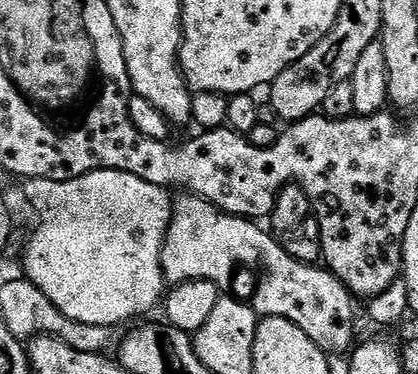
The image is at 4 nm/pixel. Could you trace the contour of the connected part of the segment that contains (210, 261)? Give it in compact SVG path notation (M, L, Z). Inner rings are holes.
M193 194L183 195L183 200L180 199L174 205L174 216L170 219L170 229L166 232L166 241L162 247L162 275L171 285L183 284L186 280L212 280L219 286L225 286L234 276L234 271L237 270L238 264L255 264L256 267L262 271L262 281L258 284L258 304L256 303L256 311L259 317L265 318L268 316L284 316L288 322L292 322L296 326L300 326L300 330L304 330L304 334L308 334L308 338L312 338L312 342L316 342L316 346L320 346L322 351L327 354L335 354L334 352L343 352L343 354L351 351L354 340L354 304L356 304L355 297L351 296L350 291L346 289L340 282L340 278L336 278L325 266L318 264L305 264L296 258L292 258L289 247L277 244L273 240L275 237L271 235L265 227L257 228L259 225L255 221L247 220L245 216L228 216L224 212L218 211L215 204L209 204L208 201L202 199L201 196Z

